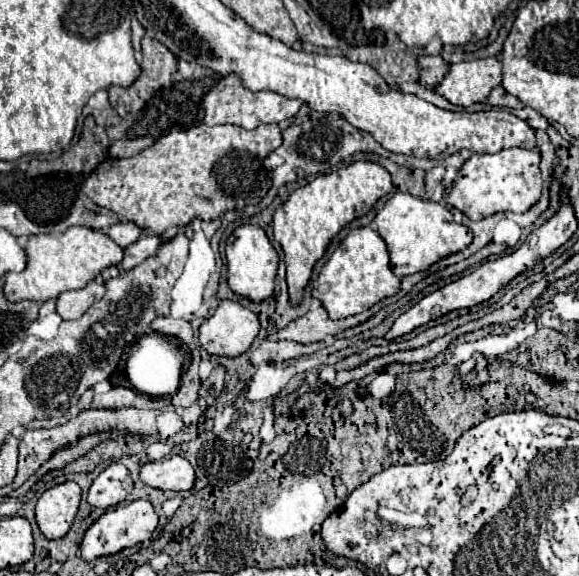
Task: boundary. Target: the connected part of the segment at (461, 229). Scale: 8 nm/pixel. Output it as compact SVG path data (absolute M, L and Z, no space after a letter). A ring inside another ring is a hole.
M396 192L392 198L388 198L374 220L374 228L388 244L390 264L396 276L408 276L428 270L442 258L462 252L472 242L472 230L464 224L456 224L444 204L414 198L406 192Z

